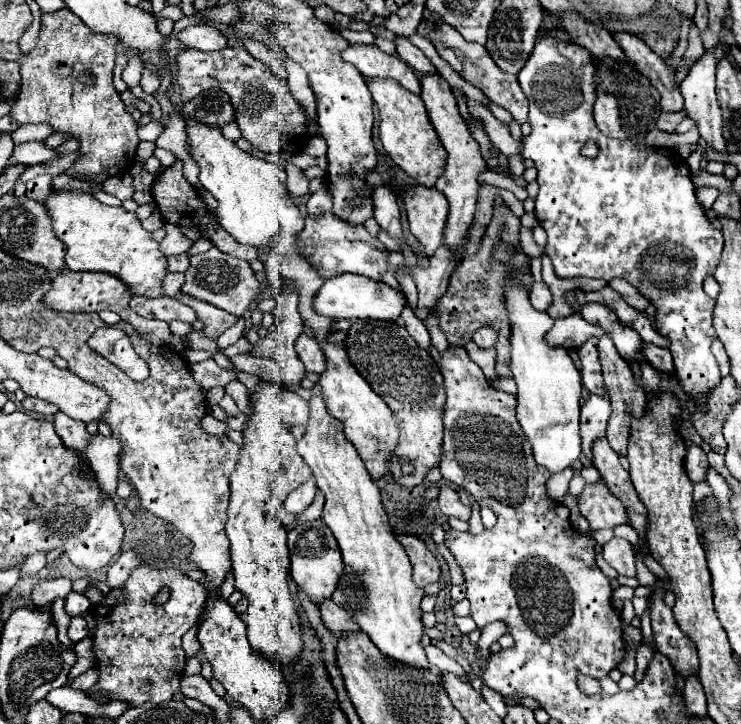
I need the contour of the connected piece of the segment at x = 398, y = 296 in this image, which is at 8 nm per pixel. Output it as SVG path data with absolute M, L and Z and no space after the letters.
M350 273L328 279L324 283L324 287L318 291L318 295L314 297L316 313L322 313L324 317L334 317L334 321L338 321L338 319L396 321L406 305L408 305L406 295L400 289L392 289L390 285L386 285L382 281L372 281L370 277L360 277L360 275L350 275Z

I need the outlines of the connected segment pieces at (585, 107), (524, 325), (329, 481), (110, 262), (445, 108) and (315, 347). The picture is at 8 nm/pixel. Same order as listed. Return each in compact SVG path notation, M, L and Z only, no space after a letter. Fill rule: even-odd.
M542 35L538 37L536 41L536 47L532 49L532 55L528 57L526 65L522 67L522 71L518 73L518 81L522 85L522 91L524 95L528 97L528 103L530 103L530 113L528 113L528 123L532 125L532 133L528 137L524 137L524 151L522 151L522 157L526 159L532 159L536 169L538 169L538 185L540 185L540 191L538 191L538 197L536 197L536 217L540 221L540 225L544 227L546 235L548 235L548 245L546 245L546 255L552 259L554 263L554 271L558 277L594 277L594 279L604 279L604 281L610 281L614 277L622 277L626 279L628 283L632 283L634 287L638 287L640 293L644 293L644 297L648 297L648 301L656 307L656 329L660 329L660 333L664 333L664 337L668 337L670 341L670 351L672 351L672 359L674 359L674 369L676 369L676 379L678 383L682 385L686 397L692 397L692 401L696 401L696 405L704 411L708 411L708 405L706 405L706 399L708 395L712 393L712 389L716 389L722 381L720 377L720 369L718 369L718 363L710 351L710 345L712 341L716 339L716 331L712 327L712 315L714 315L714 305L716 305L716 299L708 297L702 289L702 281L704 277L712 275L718 261L720 261L720 253L722 253L722 245L724 245L724 237L718 229L712 227L712 223L708 221L706 213L704 213L704 207L698 203L696 199L696 191L694 191L694 185L692 185L692 179L690 179L690 169L686 163L682 163L684 159L680 157L680 153L676 149L668 149L668 147L642 147L638 149L636 145L632 145L632 141L616 141L616 139L610 139L610 137L604 137L600 133L600 129L596 127L594 123L594 117L592 117L592 107L594 107L594 101L596 101L596 87L598 87L598 81L594 79L594 73L596 73L596 67L594 67L594 59L592 55L588 53L588 49L580 47L578 43L572 43L572 41L562 41L562 39L554 39L550 35ZM586 141L596 141L600 145L600 153L598 157L594 159L588 159L588 157L582 157L580 151L584 147Z
M508 271L504 277L504 305L512 323L510 367L518 387L518 421L534 449L536 463L546 467L550 473L560 473L582 455L578 433L582 391L580 373L574 367L568 349L546 343L546 333L552 329L554 319L548 313L540 313L532 307L528 289L516 281L512 271Z
M312 389L310 421L304 437L298 441L298 453L312 469L316 487L326 497L322 521L334 533L344 559L344 571L334 601L354 613L360 629L382 653L408 665L426 667L428 659L420 645L424 629L420 623L420 601L424 591L412 581L410 559L390 529L378 487L368 477L356 449L352 449L350 441L344 437L340 421L326 411L320 389L318 393Z
M52 191L46 207L52 215L52 225L56 237L68 247L66 265L70 271L100 271L118 277L130 291L132 297L162 297L162 281L168 275L168 259L160 251L160 243L152 239L152 235L142 227L136 213L126 211L124 207L108 207L100 203L96 197L80 193L80 191Z
M438 73L432 77L422 77L422 101L426 103L426 111L428 117L444 145L444 149L448 151L448 161L444 167L444 175L436 181L436 189L448 199L450 203L450 211L448 211L448 223L444 227L444 245L454 253L462 253L462 245L464 245L464 237L472 225L472 217L474 217L474 209L476 209L476 197L478 197L478 175L484 171L490 171L490 165L482 159L480 155L480 147L476 143L476 139L472 137L470 129L466 127L464 119L460 117L458 111L458 103L456 97L450 89L450 85L444 81L444 77L440 77Z
M302 333L296 339L296 347L294 349L296 349L296 355L300 357L300 361L304 363L308 373L310 371L314 371L314 373L322 373L324 371L324 353L322 353L320 345L312 337Z

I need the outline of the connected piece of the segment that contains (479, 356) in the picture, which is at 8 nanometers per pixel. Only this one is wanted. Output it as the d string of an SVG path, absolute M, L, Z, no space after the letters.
M469 341L466 346L466 350L470 358L482 369L488 382L492 382L496 379L495 364L496 364L496 349L491 348L478 348L473 342Z

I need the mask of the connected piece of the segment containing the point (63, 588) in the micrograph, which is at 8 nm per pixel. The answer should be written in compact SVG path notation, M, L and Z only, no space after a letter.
M56 578L40 581L32 590L32 601L35 606L51 604L58 597L65 598L72 591L72 582L67 578Z

